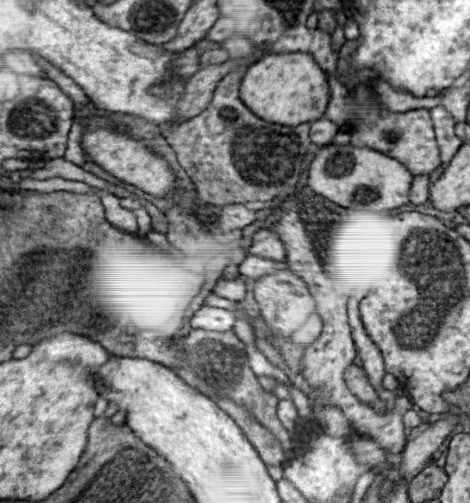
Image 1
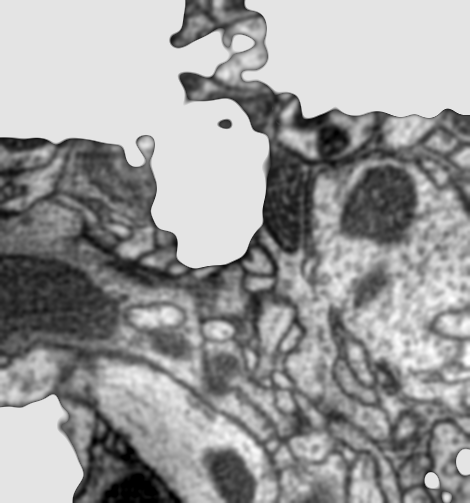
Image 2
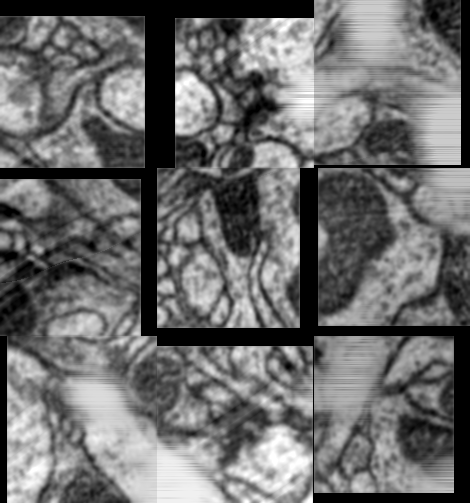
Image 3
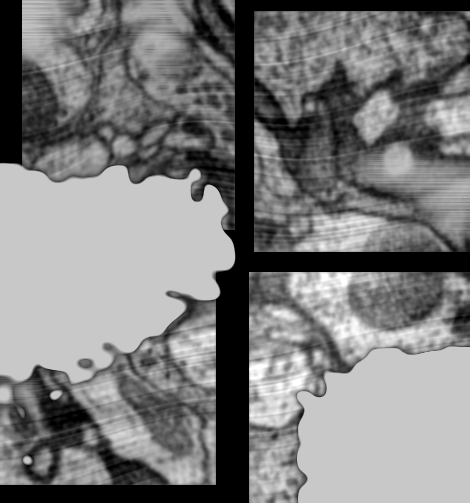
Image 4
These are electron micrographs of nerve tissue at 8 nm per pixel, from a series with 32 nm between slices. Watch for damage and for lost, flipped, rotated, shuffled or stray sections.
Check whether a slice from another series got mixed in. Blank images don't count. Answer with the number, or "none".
4

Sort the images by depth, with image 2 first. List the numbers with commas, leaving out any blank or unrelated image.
2, 1, 3

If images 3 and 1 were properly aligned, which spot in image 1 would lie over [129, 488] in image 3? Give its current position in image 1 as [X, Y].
[187, 465]

